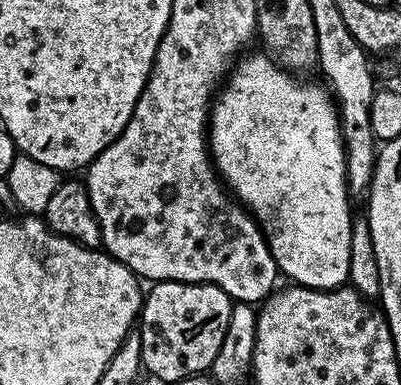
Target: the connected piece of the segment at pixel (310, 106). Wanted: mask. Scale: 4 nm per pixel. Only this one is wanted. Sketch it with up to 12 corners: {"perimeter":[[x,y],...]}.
{"perimeter":[[234,63],[209,153],[280,275],[349,279],[339,107]]}

